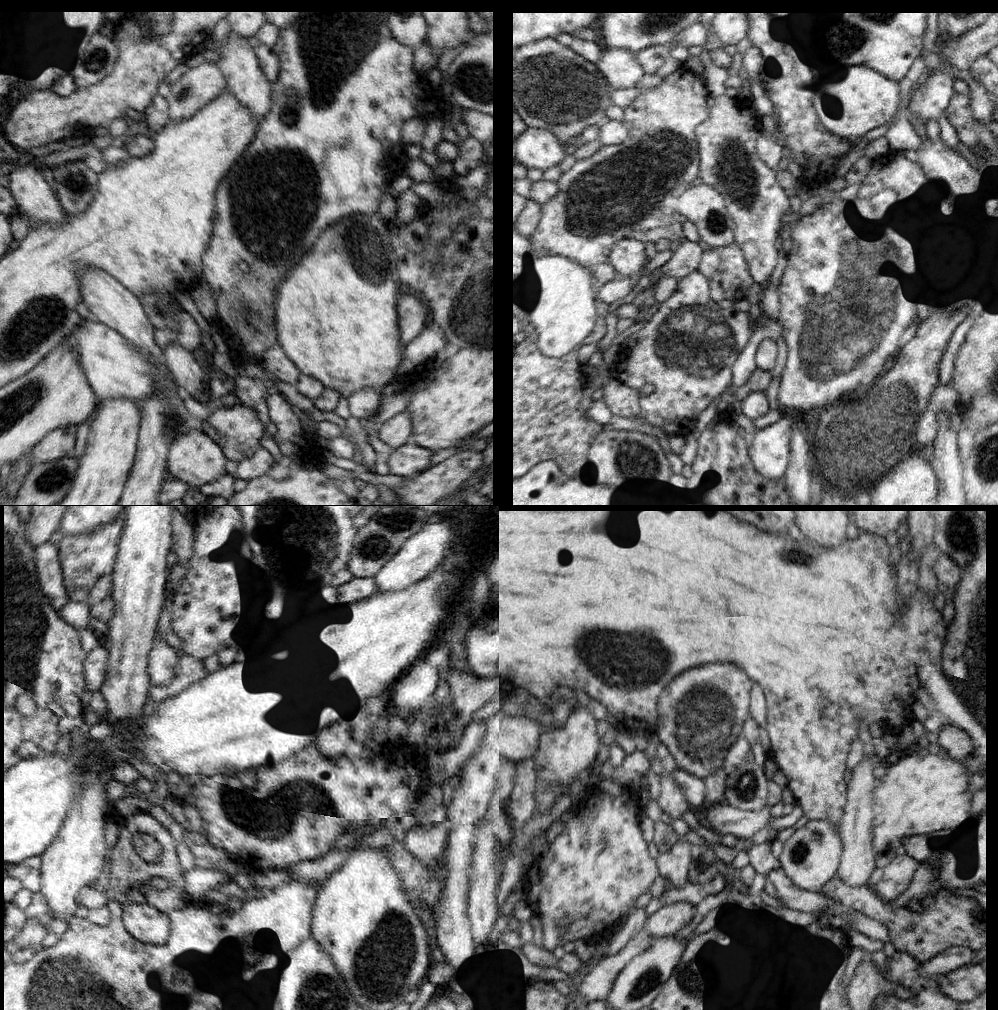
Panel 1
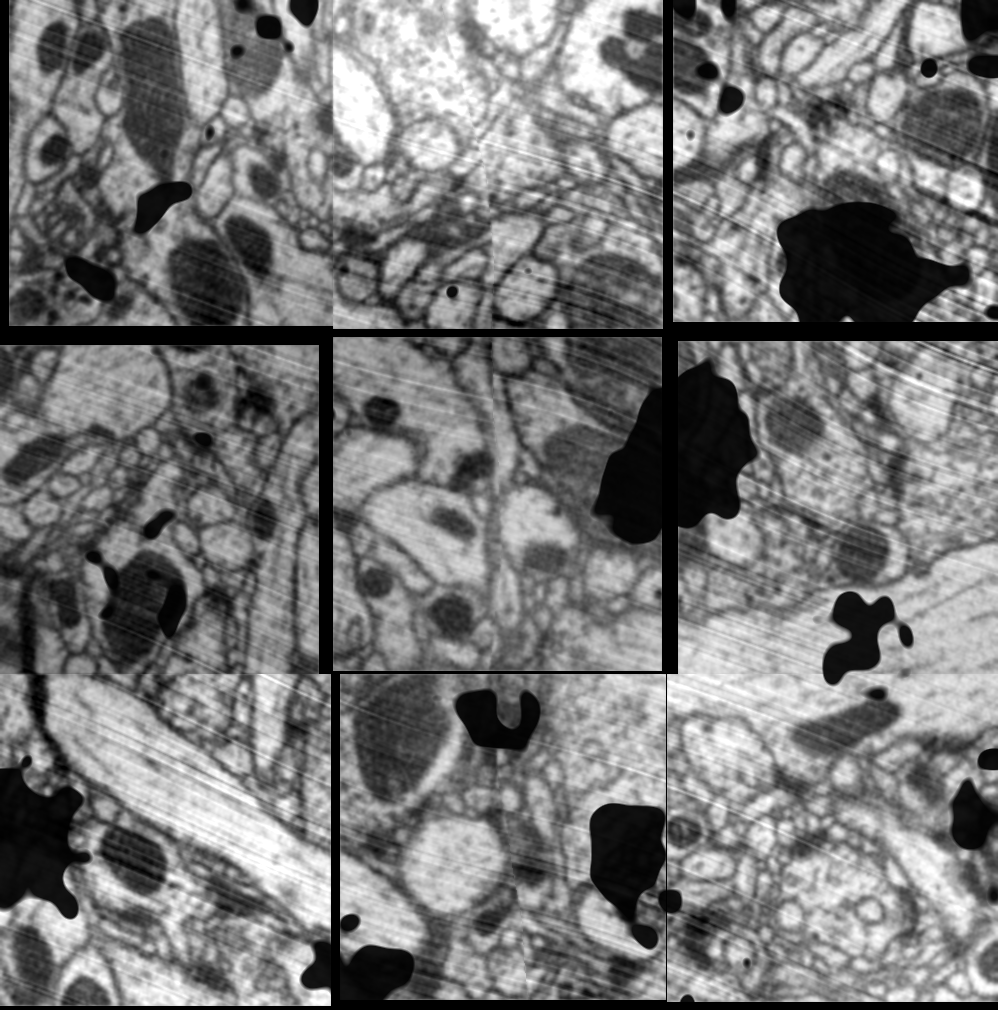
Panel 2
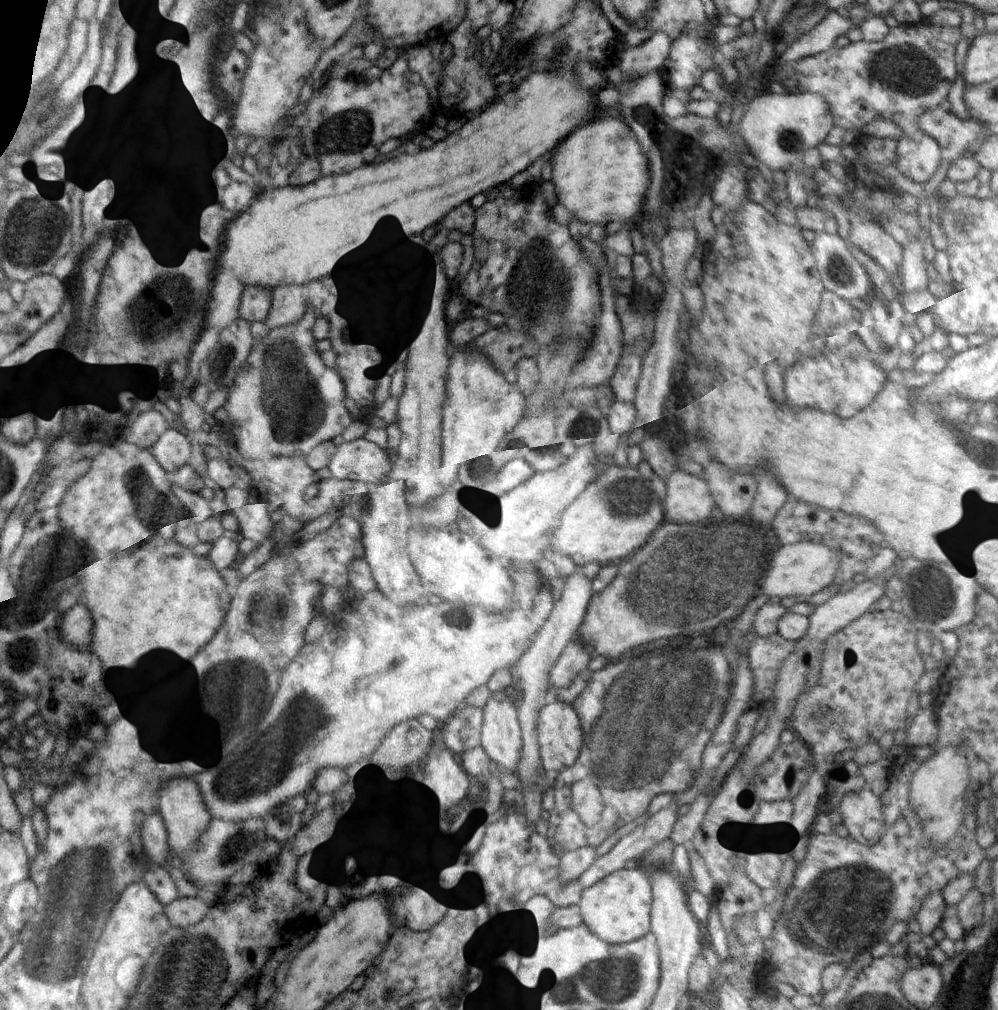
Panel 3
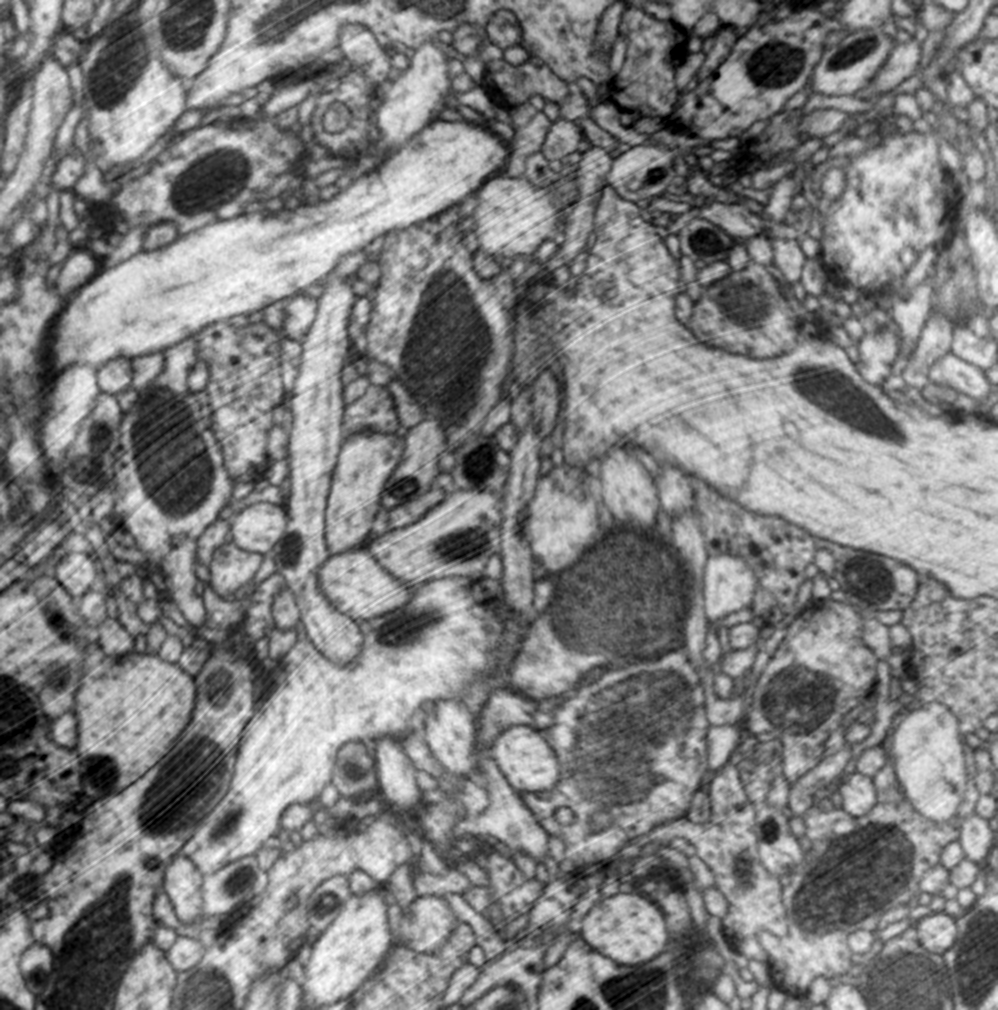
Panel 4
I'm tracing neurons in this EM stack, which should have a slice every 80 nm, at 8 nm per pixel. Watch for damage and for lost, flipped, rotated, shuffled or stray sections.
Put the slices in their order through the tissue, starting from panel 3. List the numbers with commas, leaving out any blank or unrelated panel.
3, 2, 4, 1

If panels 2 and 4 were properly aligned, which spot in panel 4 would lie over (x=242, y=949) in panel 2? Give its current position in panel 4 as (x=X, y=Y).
(x=344, y=110)

